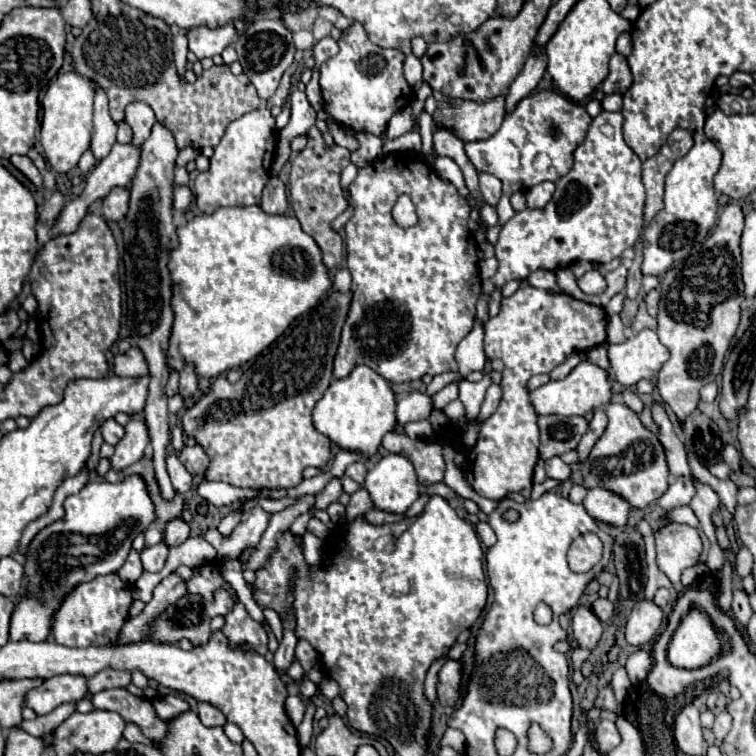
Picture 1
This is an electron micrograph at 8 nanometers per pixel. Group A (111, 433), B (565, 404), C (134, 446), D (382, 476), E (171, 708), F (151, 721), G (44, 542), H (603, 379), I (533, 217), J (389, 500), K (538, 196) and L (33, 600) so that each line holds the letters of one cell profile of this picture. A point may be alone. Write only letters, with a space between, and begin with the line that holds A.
A
B H
C
D J
E
F
G L
I
K

